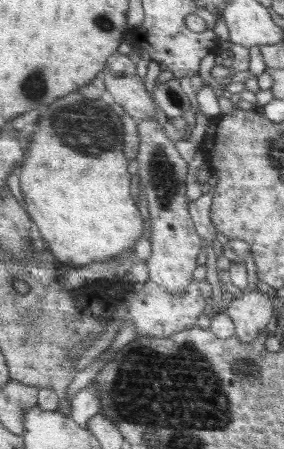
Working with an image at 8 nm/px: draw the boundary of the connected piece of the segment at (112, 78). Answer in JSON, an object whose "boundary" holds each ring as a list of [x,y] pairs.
{"boundary":[[[126,55],[112,56],[100,75],[106,84],[106,91],[137,124],[144,119],[156,118],[156,107],[150,99],[150,93],[136,75],[136,65]]]}

